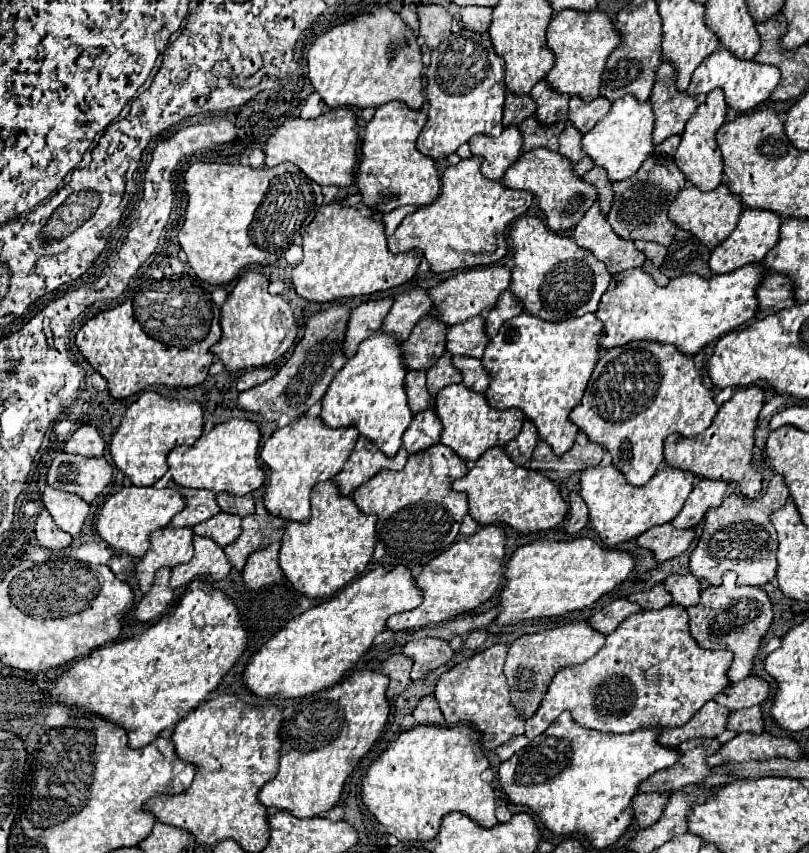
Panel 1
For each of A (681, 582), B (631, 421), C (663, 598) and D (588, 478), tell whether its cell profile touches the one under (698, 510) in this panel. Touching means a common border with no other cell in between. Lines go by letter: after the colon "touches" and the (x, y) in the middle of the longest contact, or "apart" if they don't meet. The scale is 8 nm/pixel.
A: apart
B: apart
C: apart
D: touches (685, 501)

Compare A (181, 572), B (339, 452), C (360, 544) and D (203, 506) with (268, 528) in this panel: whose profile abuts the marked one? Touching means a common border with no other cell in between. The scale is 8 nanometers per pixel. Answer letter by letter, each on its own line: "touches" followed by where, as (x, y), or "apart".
A: touches (227, 558)
B: touches (271, 513)
C: touches (284, 532)
D: apart

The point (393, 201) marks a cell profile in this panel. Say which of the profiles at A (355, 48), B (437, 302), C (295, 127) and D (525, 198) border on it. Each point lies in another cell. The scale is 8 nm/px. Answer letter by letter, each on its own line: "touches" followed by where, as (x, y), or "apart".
A: touches (400, 101)
B: apart
C: touches (357, 157)
D: touches (434, 198)

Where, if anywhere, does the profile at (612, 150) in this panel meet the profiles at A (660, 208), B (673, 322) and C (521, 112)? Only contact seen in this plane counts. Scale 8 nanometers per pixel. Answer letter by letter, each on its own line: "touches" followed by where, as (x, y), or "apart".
A: touches (636, 170)
B: apart
C: apart

